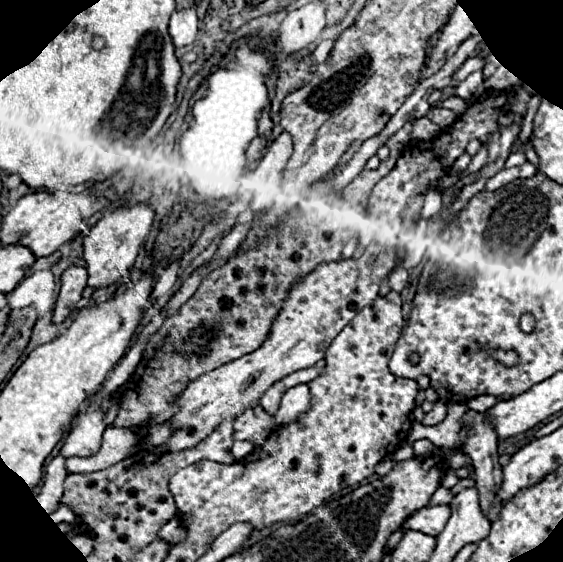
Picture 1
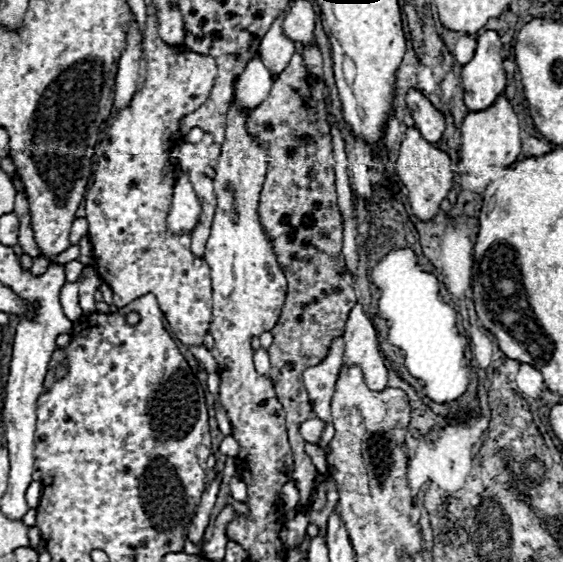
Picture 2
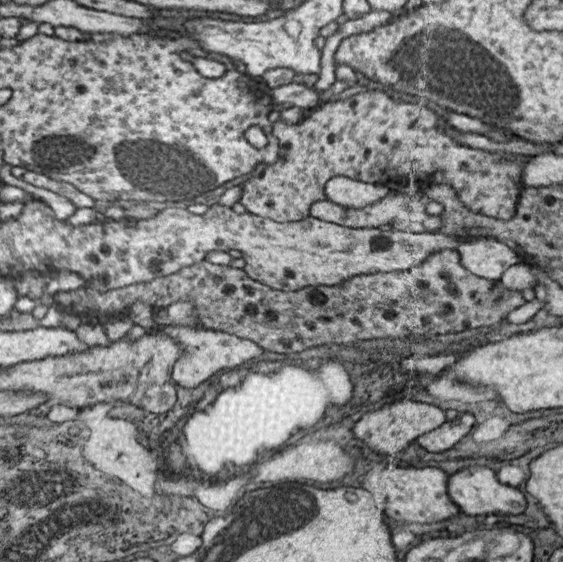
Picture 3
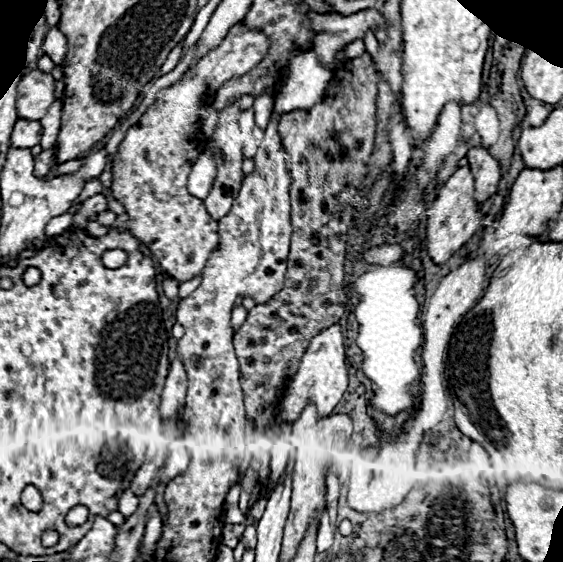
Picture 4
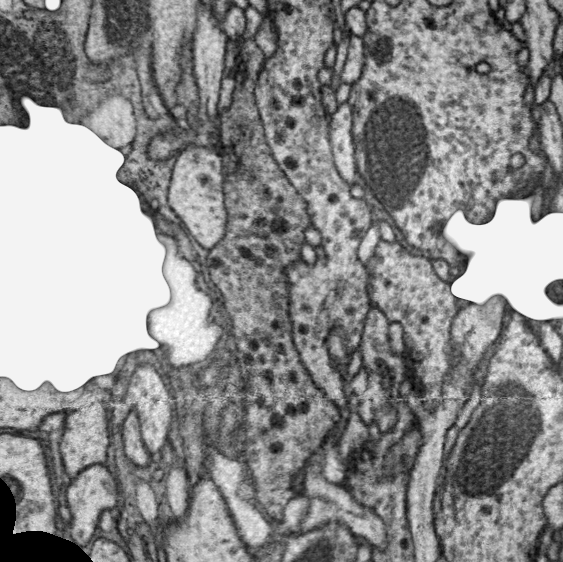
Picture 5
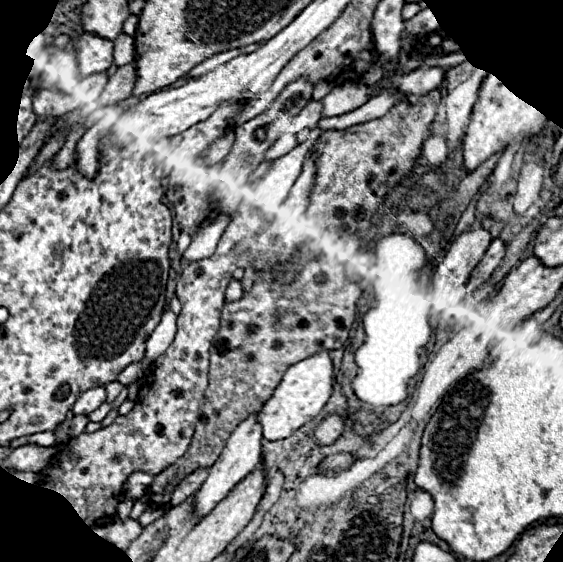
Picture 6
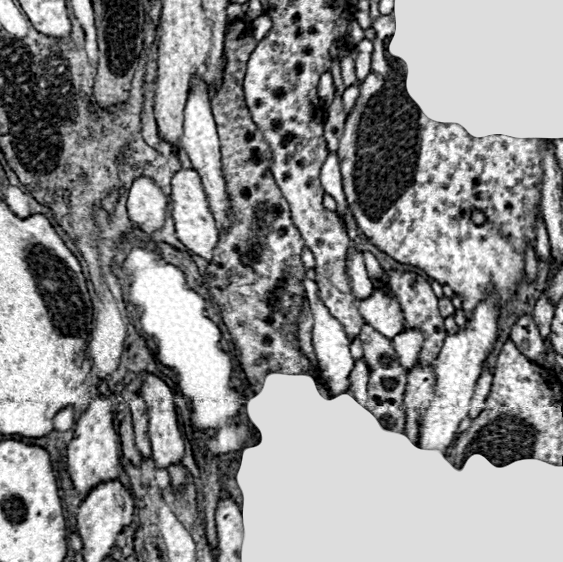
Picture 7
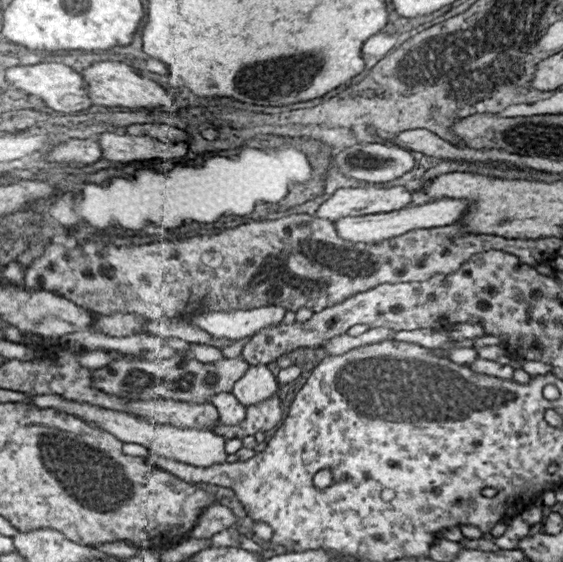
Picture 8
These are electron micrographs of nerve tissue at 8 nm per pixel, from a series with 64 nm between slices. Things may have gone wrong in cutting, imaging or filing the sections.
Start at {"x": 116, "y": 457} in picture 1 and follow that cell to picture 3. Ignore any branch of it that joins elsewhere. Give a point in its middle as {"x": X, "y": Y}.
{"x": 518, "y": 276}

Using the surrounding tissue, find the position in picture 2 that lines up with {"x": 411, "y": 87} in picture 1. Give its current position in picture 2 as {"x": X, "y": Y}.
{"x": 332, "y": 511}

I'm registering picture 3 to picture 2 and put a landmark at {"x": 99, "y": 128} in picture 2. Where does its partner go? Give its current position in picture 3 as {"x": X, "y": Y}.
{"x": 443, "y": 101}

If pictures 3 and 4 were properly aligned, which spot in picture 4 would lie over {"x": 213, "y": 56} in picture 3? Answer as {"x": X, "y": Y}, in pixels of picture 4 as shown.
{"x": 18, "y": 271}

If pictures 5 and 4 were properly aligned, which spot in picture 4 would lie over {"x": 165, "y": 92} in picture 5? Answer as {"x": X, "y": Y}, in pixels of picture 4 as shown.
{"x": 320, "y": 493}

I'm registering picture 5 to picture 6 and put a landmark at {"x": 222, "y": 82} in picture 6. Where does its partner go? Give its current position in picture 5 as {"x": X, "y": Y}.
{"x": 455, "y": 386}

